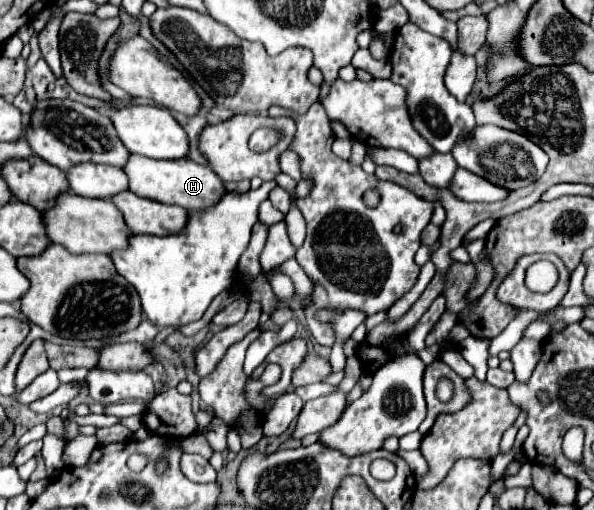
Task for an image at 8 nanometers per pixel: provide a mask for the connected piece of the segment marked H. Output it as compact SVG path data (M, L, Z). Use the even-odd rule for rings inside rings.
M129 154L129 160L123 166L123 172L129 178L129 190L131 192L135 192L143 198L149 198L149 200L157 200L157 202L165 202L165 204L177 204L177 206L183 206L187 210L207 208L207 206L219 202L221 196L225 194L221 178L209 166L195 164L187 158L153 160L153 158L143 158L139 154Z

